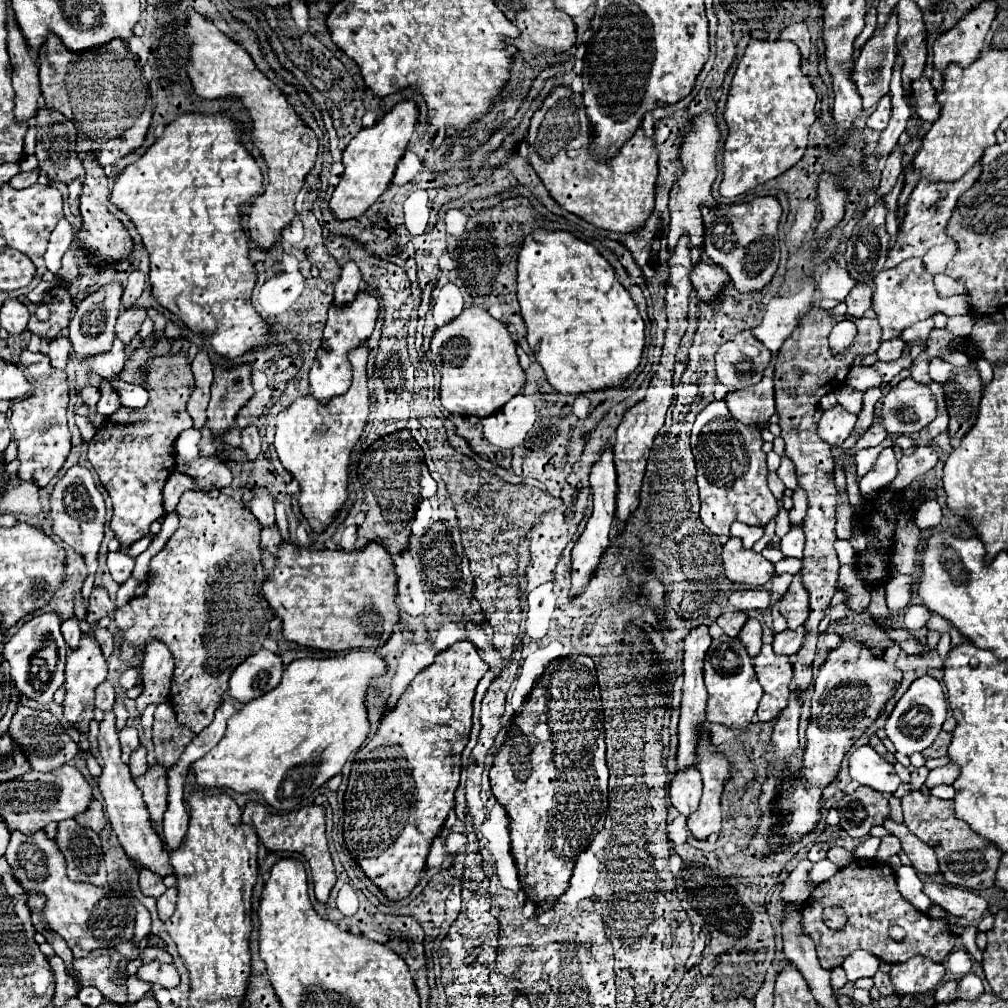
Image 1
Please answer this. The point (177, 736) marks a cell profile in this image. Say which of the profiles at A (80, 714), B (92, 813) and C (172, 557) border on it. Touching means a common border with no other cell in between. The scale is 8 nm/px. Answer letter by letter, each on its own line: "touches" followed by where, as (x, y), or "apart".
A: apart
B: apart
C: touches (179, 721)

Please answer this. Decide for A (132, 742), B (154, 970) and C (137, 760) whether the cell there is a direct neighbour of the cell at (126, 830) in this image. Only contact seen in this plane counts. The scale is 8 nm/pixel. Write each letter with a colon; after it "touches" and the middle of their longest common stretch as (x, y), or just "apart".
A: touches (120, 748)
B: apart
C: touches (130, 771)

